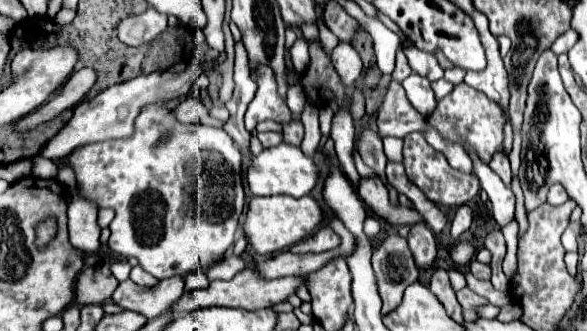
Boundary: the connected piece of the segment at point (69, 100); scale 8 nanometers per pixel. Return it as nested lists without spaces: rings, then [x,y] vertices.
[[[80,69],[74,75],[68,77],[66,87],[60,89],[60,93],[56,93],[52,97],[52,101],[48,101],[48,105],[44,109],[38,109],[32,115],[26,115],[22,121],[16,123],[18,131],[28,131],[34,129],[40,123],[46,123],[50,119],[54,119],[58,113],[62,113],[68,107],[74,107],[76,103],[82,101],[82,97],[92,89],[96,81],[96,73],[94,69]]]

